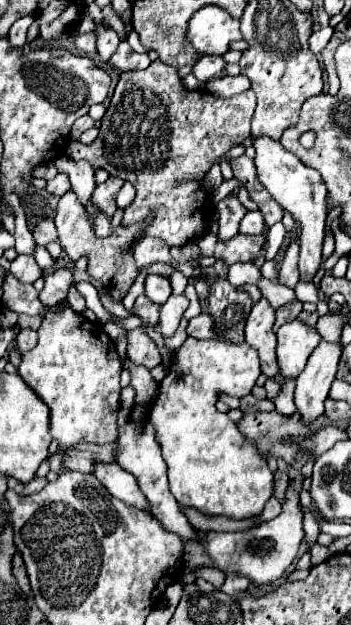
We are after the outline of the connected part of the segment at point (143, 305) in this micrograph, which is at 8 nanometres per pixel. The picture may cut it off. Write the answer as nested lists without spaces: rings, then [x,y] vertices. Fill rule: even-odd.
[[[139,296],[133,306],[133,314],[139,316],[147,324],[157,324],[159,320],[159,306],[153,304],[147,296]]]

